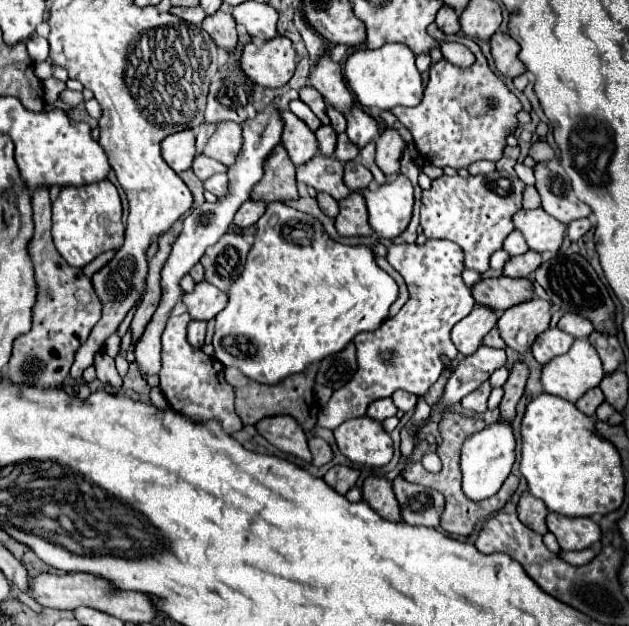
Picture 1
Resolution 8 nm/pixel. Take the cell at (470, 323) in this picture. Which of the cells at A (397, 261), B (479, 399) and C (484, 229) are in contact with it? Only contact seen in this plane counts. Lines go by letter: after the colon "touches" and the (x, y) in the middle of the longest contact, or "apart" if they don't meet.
A: touches (452, 328)
B: apart
C: apart

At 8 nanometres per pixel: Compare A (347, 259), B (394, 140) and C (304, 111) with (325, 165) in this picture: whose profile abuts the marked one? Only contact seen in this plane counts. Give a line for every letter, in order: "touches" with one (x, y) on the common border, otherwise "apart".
A: apart
B: apart
C: apart

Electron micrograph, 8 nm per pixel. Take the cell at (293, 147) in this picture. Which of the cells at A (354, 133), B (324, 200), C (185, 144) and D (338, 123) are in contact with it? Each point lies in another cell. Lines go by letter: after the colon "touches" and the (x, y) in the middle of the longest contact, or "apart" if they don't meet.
A: apart
B: apart
C: apart
D: apart

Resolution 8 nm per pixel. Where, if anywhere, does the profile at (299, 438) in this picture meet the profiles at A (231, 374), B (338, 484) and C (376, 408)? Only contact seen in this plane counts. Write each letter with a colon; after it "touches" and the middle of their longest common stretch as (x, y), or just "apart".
A: touches (286, 415)
B: apart
C: apart

